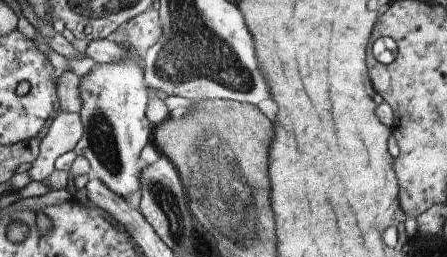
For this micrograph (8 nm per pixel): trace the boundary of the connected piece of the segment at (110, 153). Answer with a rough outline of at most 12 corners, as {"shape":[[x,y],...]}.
{"shape":[[145,53],[82,76],[73,151],[126,198],[157,127]]}

